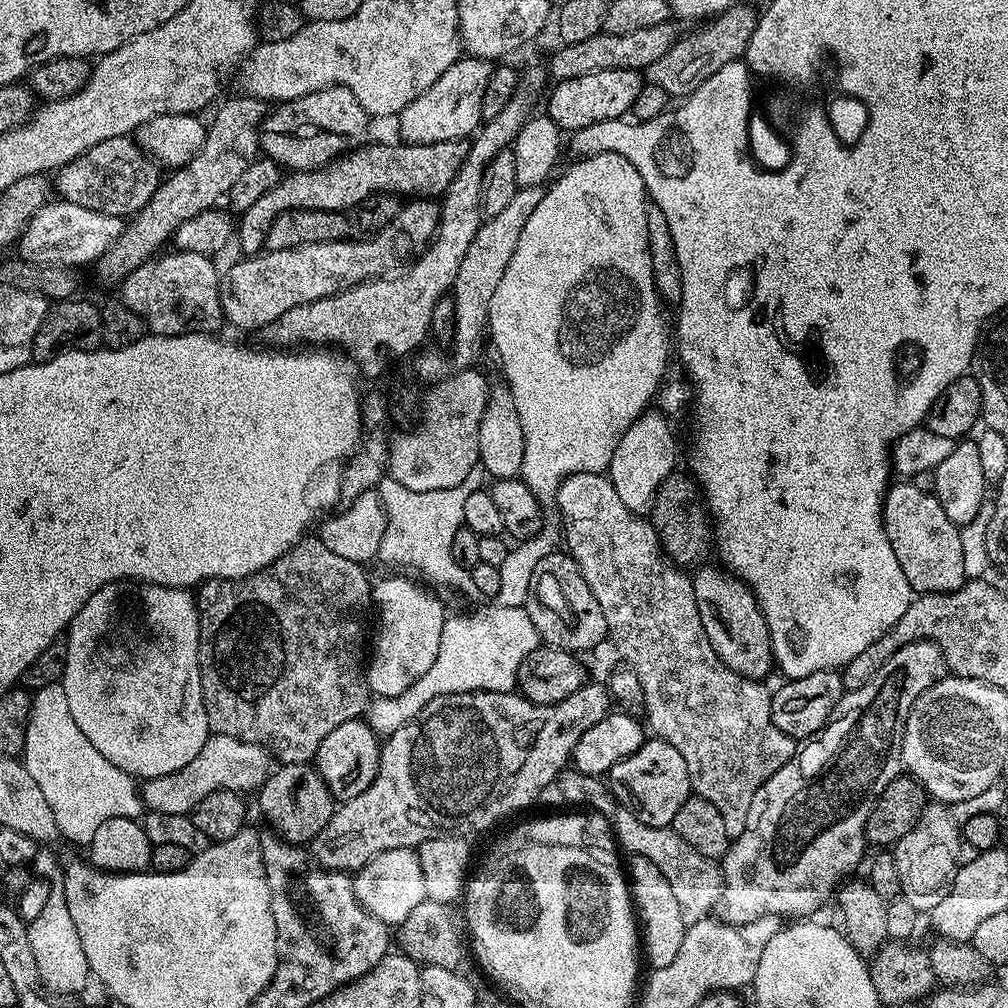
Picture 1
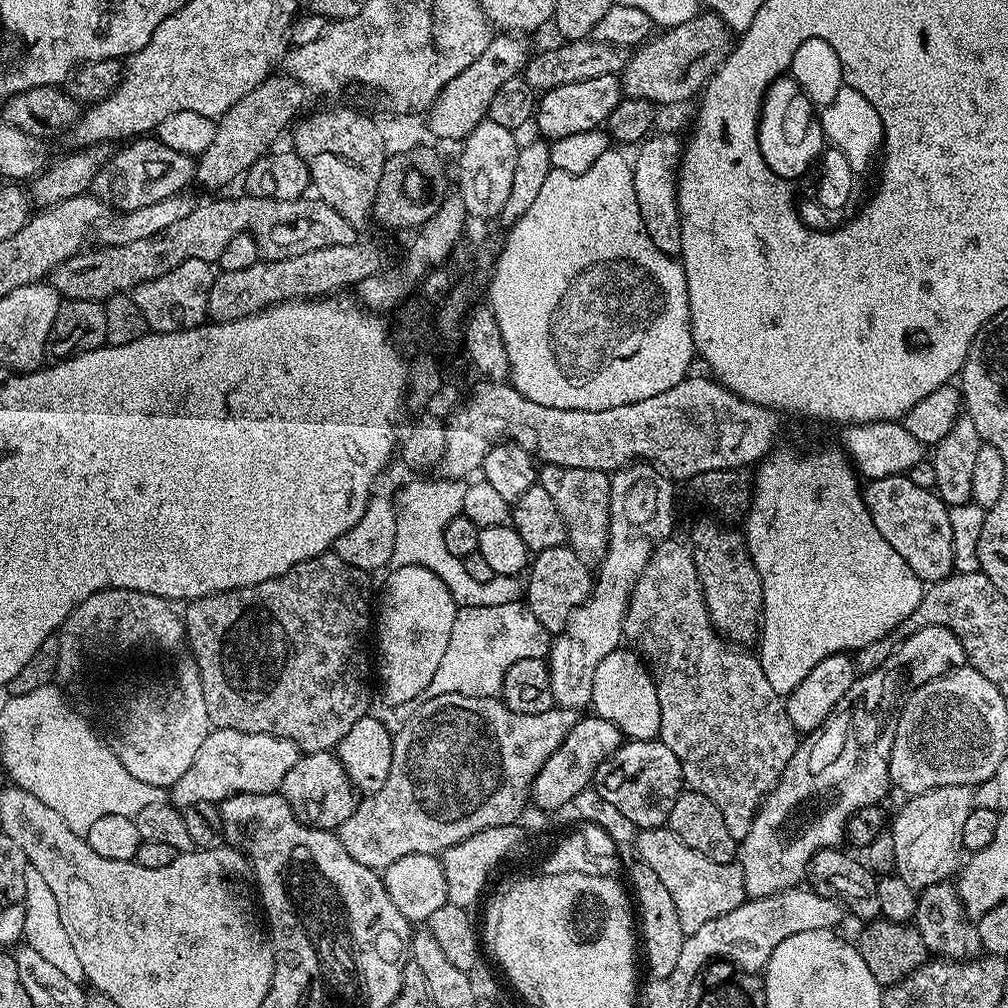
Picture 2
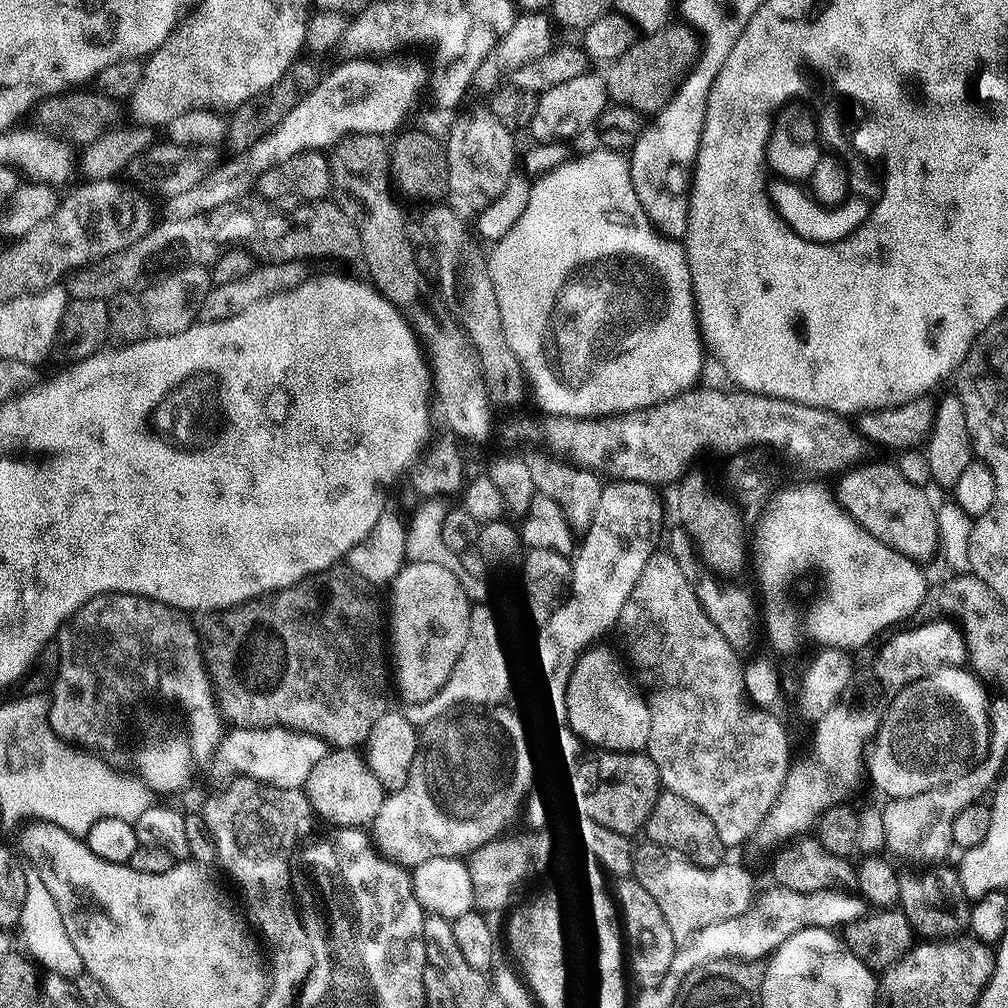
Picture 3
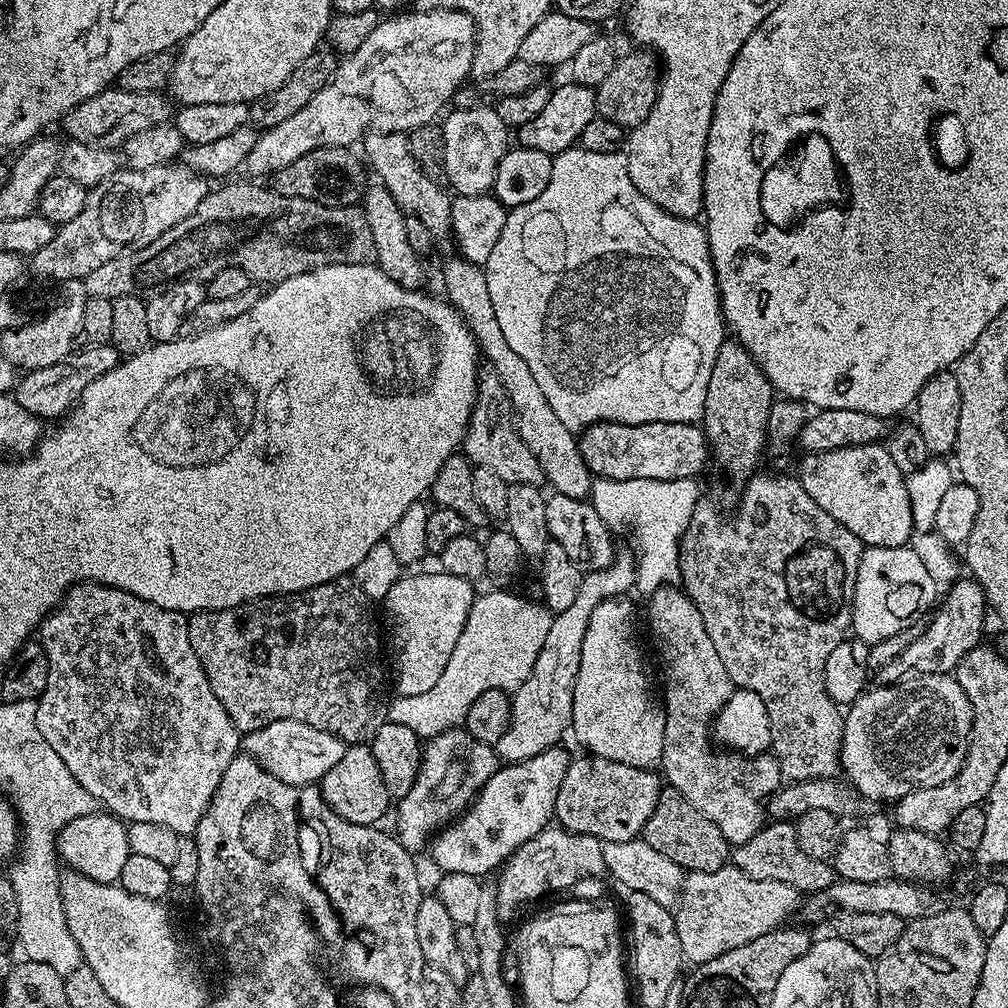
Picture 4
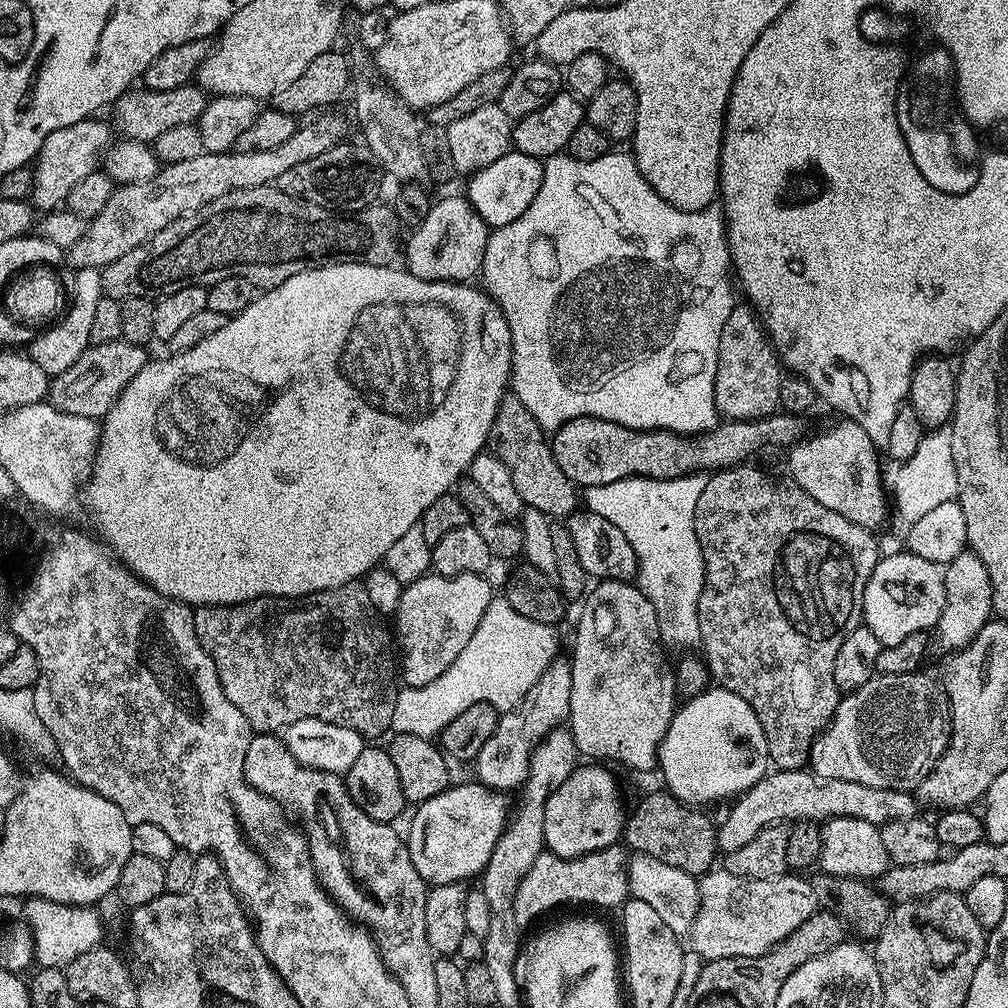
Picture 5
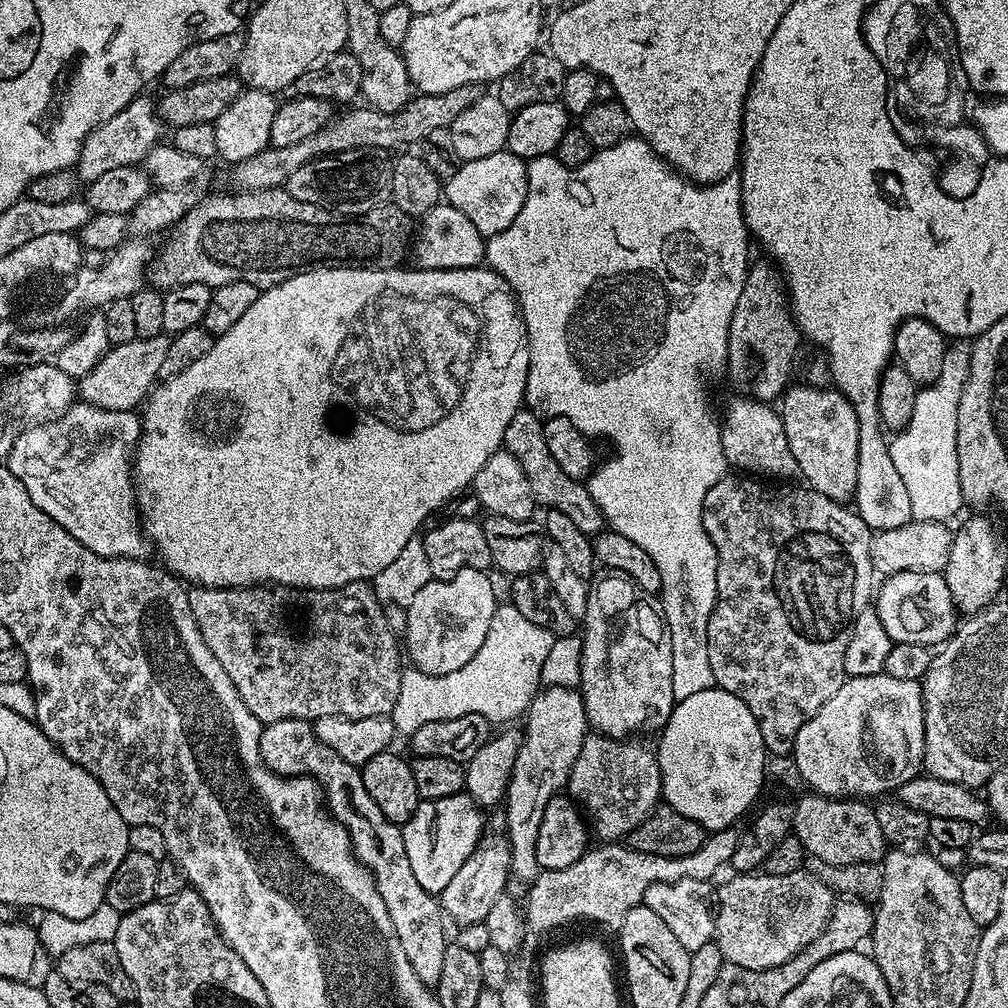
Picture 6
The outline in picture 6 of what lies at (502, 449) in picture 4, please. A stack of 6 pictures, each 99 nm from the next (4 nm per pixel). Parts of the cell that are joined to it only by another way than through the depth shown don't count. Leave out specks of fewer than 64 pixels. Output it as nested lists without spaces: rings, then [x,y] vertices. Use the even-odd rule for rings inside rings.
[[[531,410],[516,412],[514,418],[510,418],[510,426],[506,426],[502,448],[503,451],[514,454],[514,458],[518,458],[518,466],[522,466],[530,482],[532,497],[536,500],[537,505],[545,509],[558,510],[558,514],[566,514],[566,518],[573,520],[574,526],[578,526],[578,530],[582,530],[590,538],[605,531],[604,515],[594,502],[594,498],[590,498],[587,483],[562,474],[562,466],[554,462],[549,448],[546,447],[544,420],[537,413]]]

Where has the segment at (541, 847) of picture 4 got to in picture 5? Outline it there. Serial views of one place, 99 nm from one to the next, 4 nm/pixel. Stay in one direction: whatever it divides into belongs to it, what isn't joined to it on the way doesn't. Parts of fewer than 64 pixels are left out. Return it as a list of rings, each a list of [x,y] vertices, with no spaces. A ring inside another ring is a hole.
[[[619,843],[573,860],[555,856],[547,850],[543,851],[535,859],[534,866],[531,866],[522,878],[517,893],[514,894],[514,918],[520,926],[526,926],[531,920],[538,919],[543,912],[548,912],[559,904],[597,904],[600,908],[612,908],[615,904],[616,907],[623,905],[630,896],[629,859],[629,853]]]

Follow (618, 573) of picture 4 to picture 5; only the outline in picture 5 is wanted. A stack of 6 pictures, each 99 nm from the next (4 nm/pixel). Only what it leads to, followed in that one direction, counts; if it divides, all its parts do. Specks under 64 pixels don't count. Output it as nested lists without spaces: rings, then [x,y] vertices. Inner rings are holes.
[[[557,658],[530,686],[526,698],[511,712],[505,712],[499,717],[497,728],[478,750],[474,761],[476,767],[475,779],[488,788],[497,788],[505,794],[519,789],[528,777],[528,767],[532,761],[532,751],[550,735],[555,728],[561,727],[567,721],[570,710],[570,690],[572,689],[572,666],[567,659]]]

